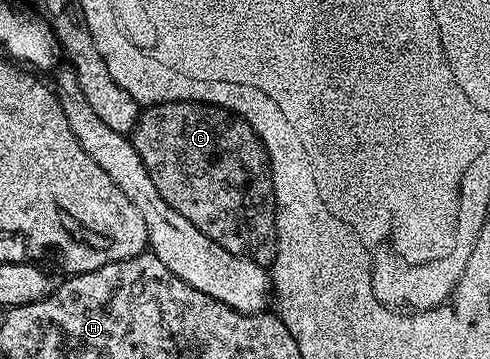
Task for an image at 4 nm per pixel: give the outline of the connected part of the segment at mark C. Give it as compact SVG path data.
M199 101L160 103L143 108L139 112L138 124L134 127L132 140L144 167L148 171L148 175L152 177L152 183L156 185L156 191L160 191L160 195L164 199L164 203L168 203L168 207L176 207L176 211L180 211L180 215L184 215L184 219L190 220L195 227L200 227L200 231L204 231L204 235L208 235L208 239L220 243L220 247L224 247L224 251L248 259L263 267L272 265L276 259L277 251L277 205L274 202L273 175L270 174L269 156L262 146L261 139L257 137L256 131L244 118L238 117L237 114L226 109L221 109L215 105L205 105Z

